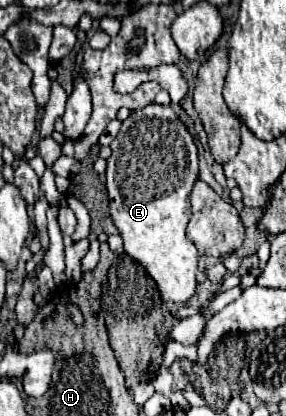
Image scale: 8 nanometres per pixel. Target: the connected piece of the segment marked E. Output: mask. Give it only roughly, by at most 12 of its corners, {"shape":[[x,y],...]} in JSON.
{"shape":[[170,107],[132,111],[106,185],[160,299],[196,293],[198,151]]}

